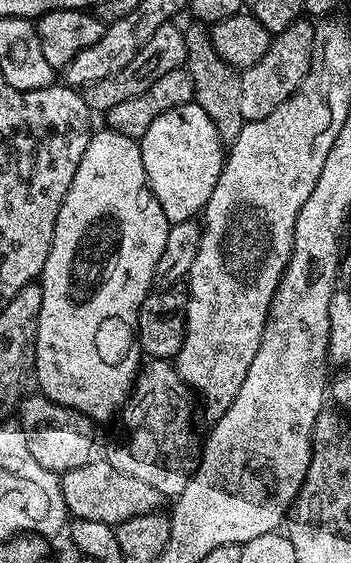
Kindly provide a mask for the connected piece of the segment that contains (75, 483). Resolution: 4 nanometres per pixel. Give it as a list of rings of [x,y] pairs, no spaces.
[[[92,459],[81,467],[73,467],[59,477],[59,486],[72,518],[94,519],[96,523],[116,527],[125,519],[162,510],[165,504],[161,491],[149,487],[149,483],[141,483],[141,479],[133,479],[133,475],[125,475],[125,471],[117,471],[106,459]]]

